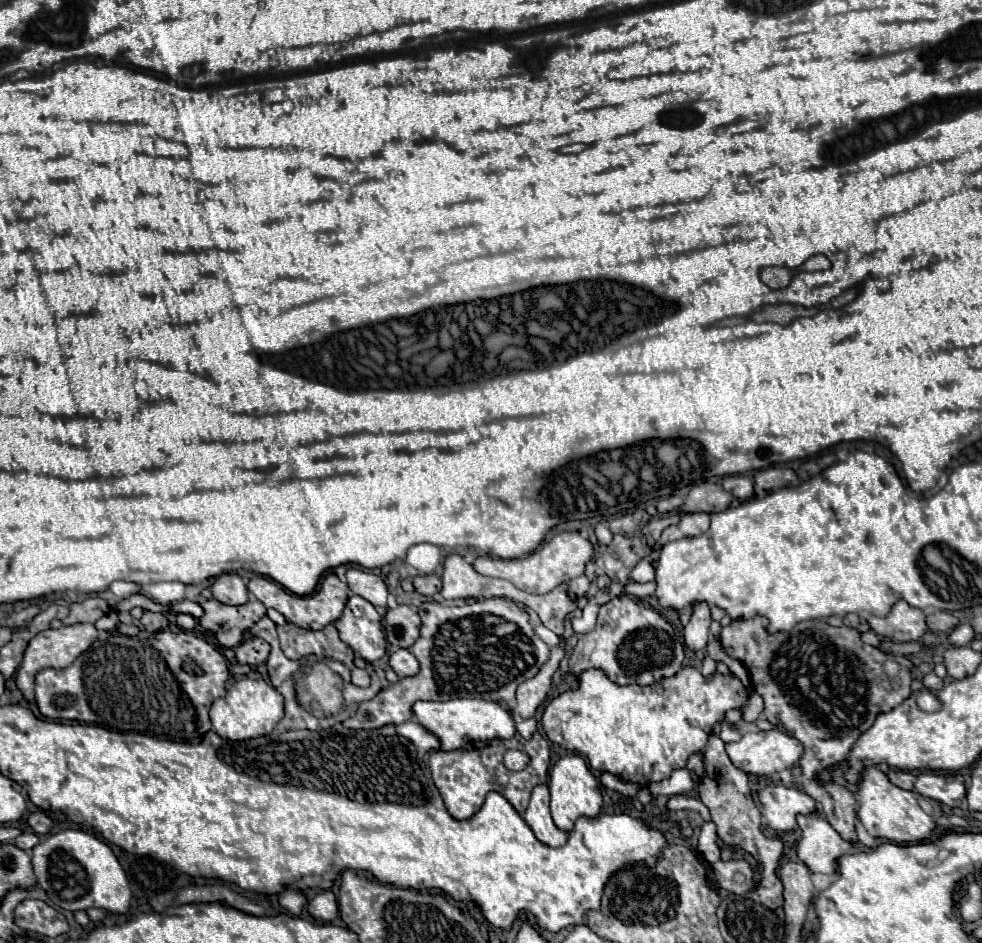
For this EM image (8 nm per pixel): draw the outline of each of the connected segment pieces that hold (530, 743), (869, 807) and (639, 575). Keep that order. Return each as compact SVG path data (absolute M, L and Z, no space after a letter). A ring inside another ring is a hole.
M518 733L512 739L492 739L486 743L468 743L464 751L434 751L430 755L430 771L432 779L444 799L448 813L458 819L470 819L482 807L486 795L490 791L500 793L520 815L528 807L530 793L536 785L548 781L548 765L550 765L550 747L542 733L534 733L528 741L522 739ZM508 749L518 749L528 755L528 767L522 771L506 769L502 757Z
M876 765L864 771L862 785L856 791L856 801L858 801L858 809L856 809L858 819L864 823L866 831L872 837L884 837L894 843L914 843L926 839L936 825L934 815L940 813L936 801L926 799L916 791L906 791L896 787L894 783L890 783L886 773L882 773Z
M652 551L650 557L642 559L634 571L632 571L632 579L638 581L638 583L646 583L646 581L652 581L654 579L654 567L652 567L652 561L658 559L658 551Z

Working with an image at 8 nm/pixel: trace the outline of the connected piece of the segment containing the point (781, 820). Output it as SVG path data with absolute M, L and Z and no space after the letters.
M768 783L758 791L762 803L762 819L778 833L790 833L796 827L798 813L812 813L816 801L796 787L784 787L782 783Z

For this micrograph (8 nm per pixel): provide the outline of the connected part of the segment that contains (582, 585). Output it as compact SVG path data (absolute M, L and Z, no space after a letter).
M580 575L580 577L572 579L568 585L570 585L570 595L572 595L572 599L578 599L578 597L584 597L584 595L588 593L592 581L590 581L586 575Z

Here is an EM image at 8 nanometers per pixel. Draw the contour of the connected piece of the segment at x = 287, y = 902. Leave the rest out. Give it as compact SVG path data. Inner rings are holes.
M285 889L279 894L279 903L288 914L299 916L302 908L307 904L307 898L301 892L292 889Z

